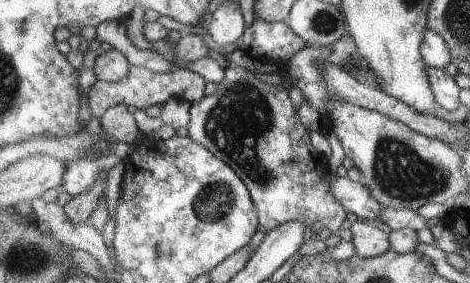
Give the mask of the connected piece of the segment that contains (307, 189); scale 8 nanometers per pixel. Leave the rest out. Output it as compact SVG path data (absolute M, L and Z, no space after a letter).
M223 63L223 68L224 79L218 84L216 92L192 104L191 121L185 133L231 165L248 186L260 218L259 232L268 233L289 220L301 222L310 234L323 228L331 233L337 232L349 214L337 201L328 180L329 156L318 153L313 147L311 133L301 122L298 108L291 102L289 89L281 84L273 85L259 80L252 68L239 68L228 63Z

